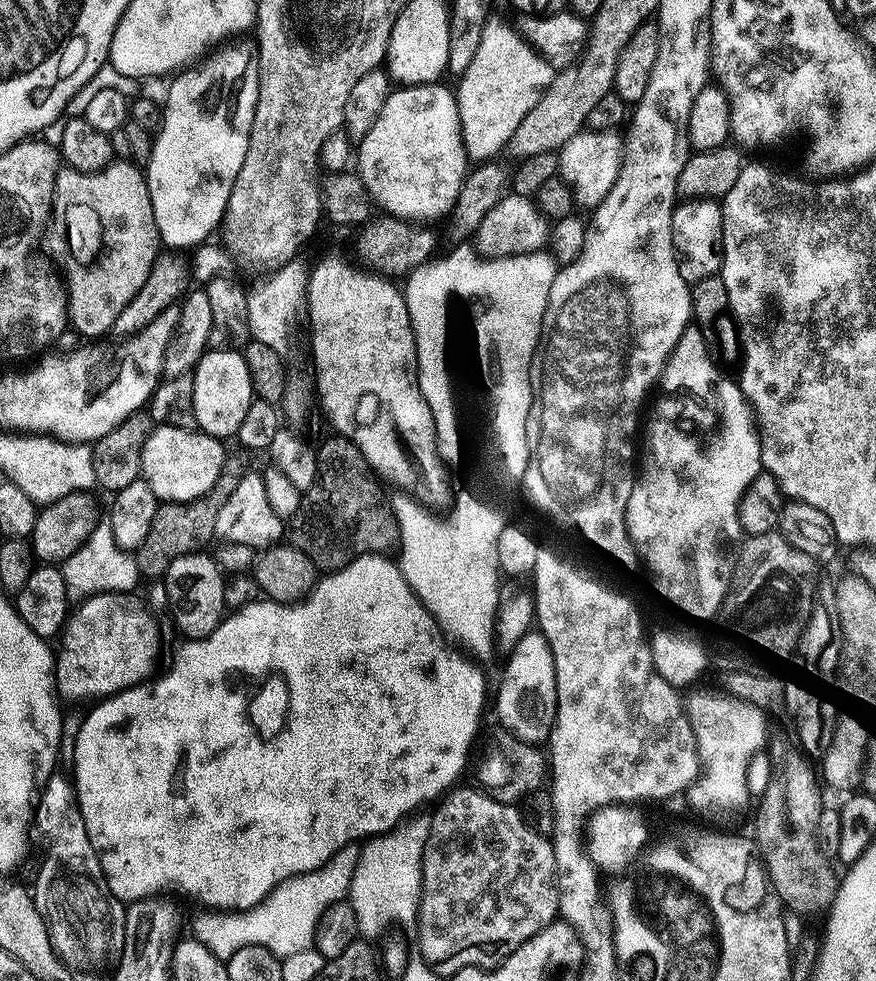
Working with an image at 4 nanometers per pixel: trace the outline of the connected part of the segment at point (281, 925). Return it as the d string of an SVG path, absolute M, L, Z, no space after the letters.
M352 846L338 850L320 868L283 880L267 897L252 907L243 910L205 910L193 922L191 935L198 942L202 942L206 950L225 962L235 952L242 950L242 946L251 944L266 946L281 958L313 947L316 927L322 914L331 904L341 903L348 895L357 855L357 849Z

